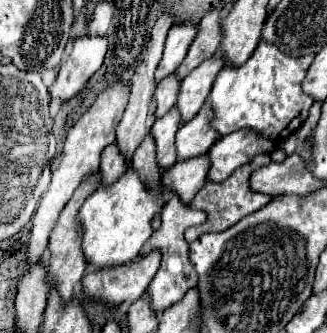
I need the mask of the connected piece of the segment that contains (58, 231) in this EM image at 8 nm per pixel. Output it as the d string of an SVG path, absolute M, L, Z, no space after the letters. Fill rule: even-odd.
M99 174L89 178L89 182L85 182L85 186L81 186L81 190L77 190L77 194L73 194L73 198L67 202L65 210L61 212L55 228L51 230L49 248L47 248L47 280L53 282L53 286L61 294L63 302L69 302L75 296L75 288L81 282L85 268L87 268L85 258L81 258L81 244L77 242L77 220L75 220L75 216L77 216L77 210L81 208L81 202L99 186L97 178L99 178Z

